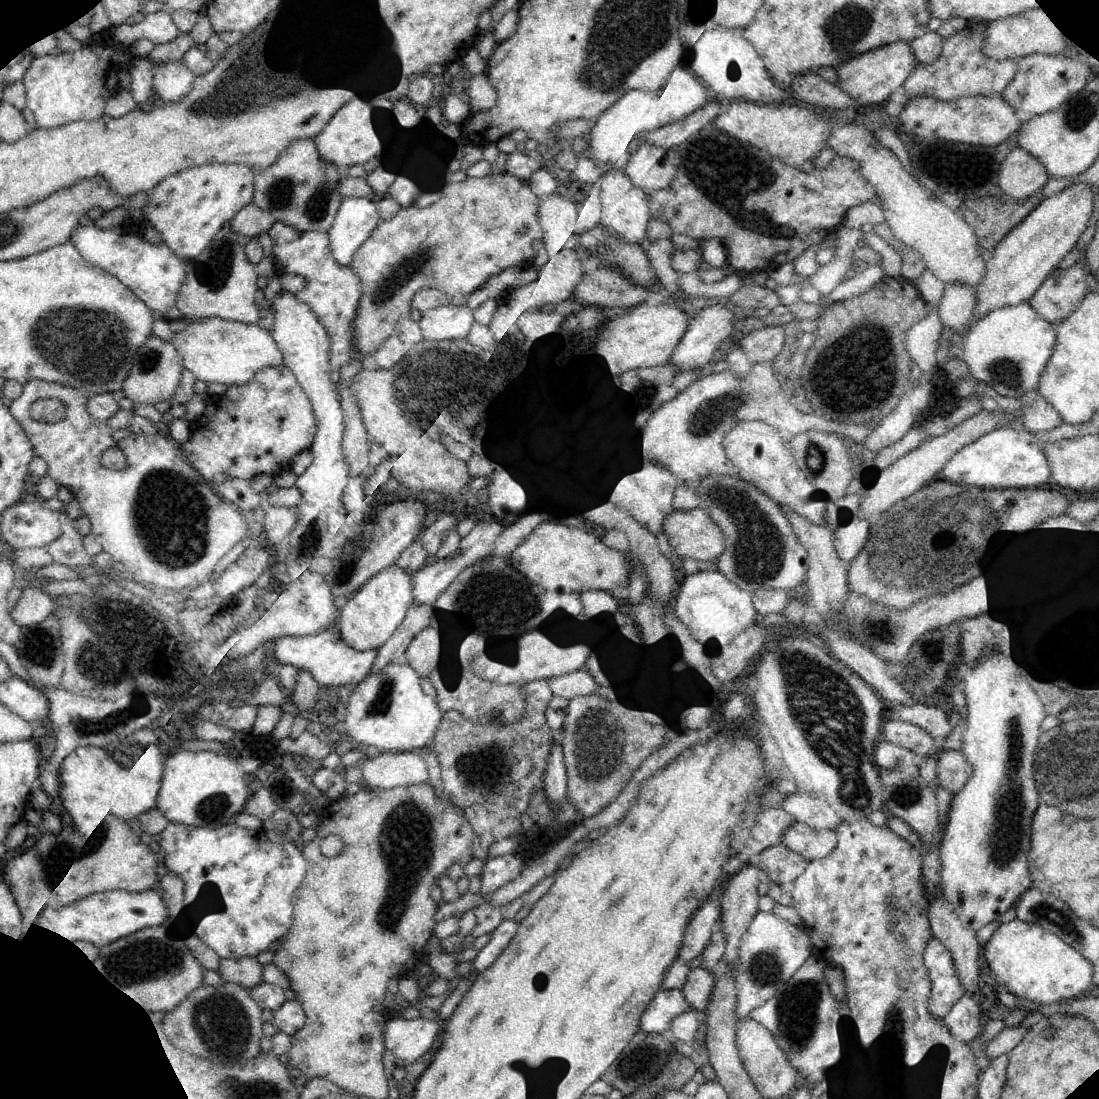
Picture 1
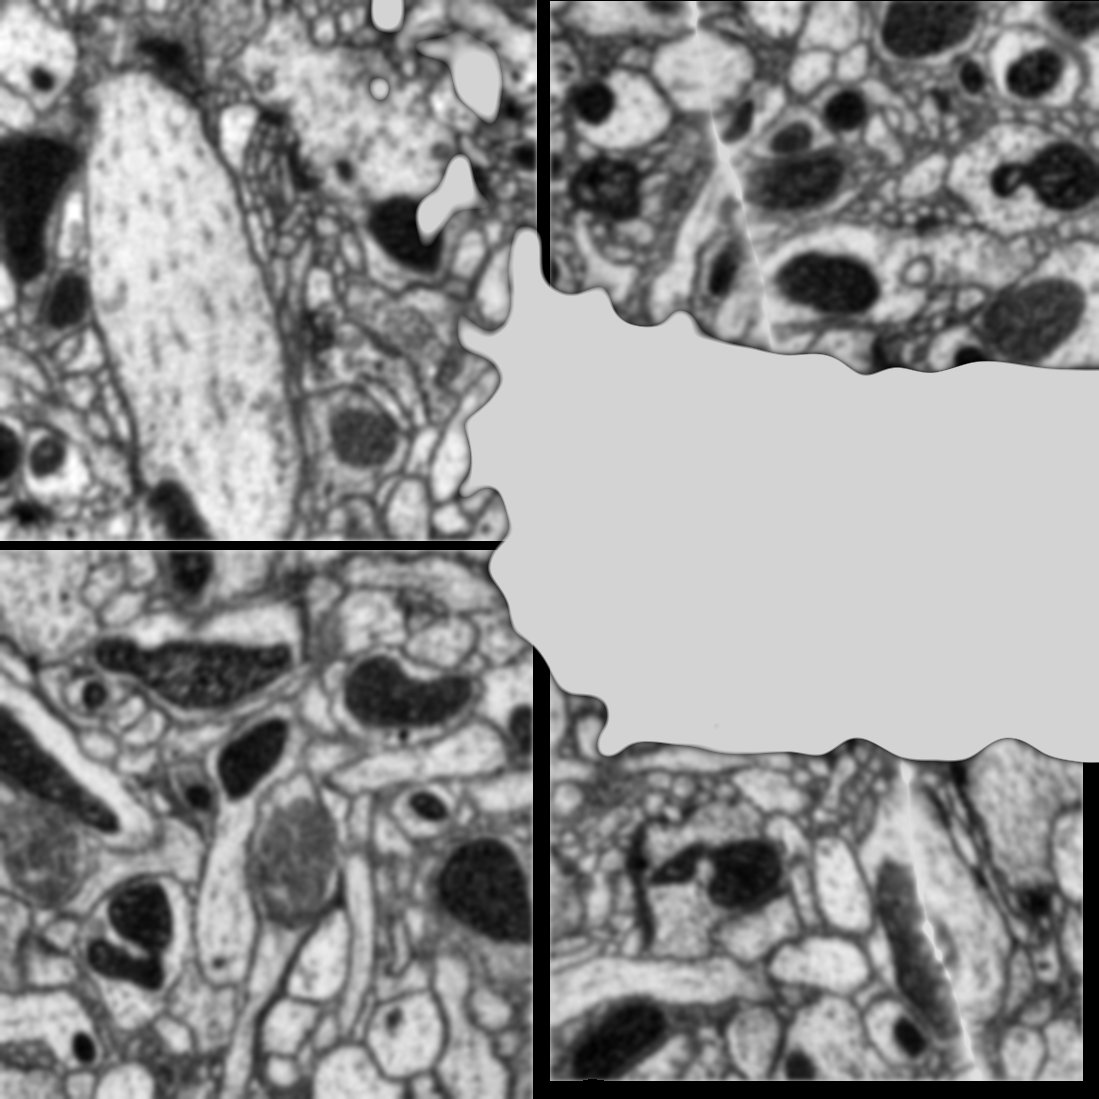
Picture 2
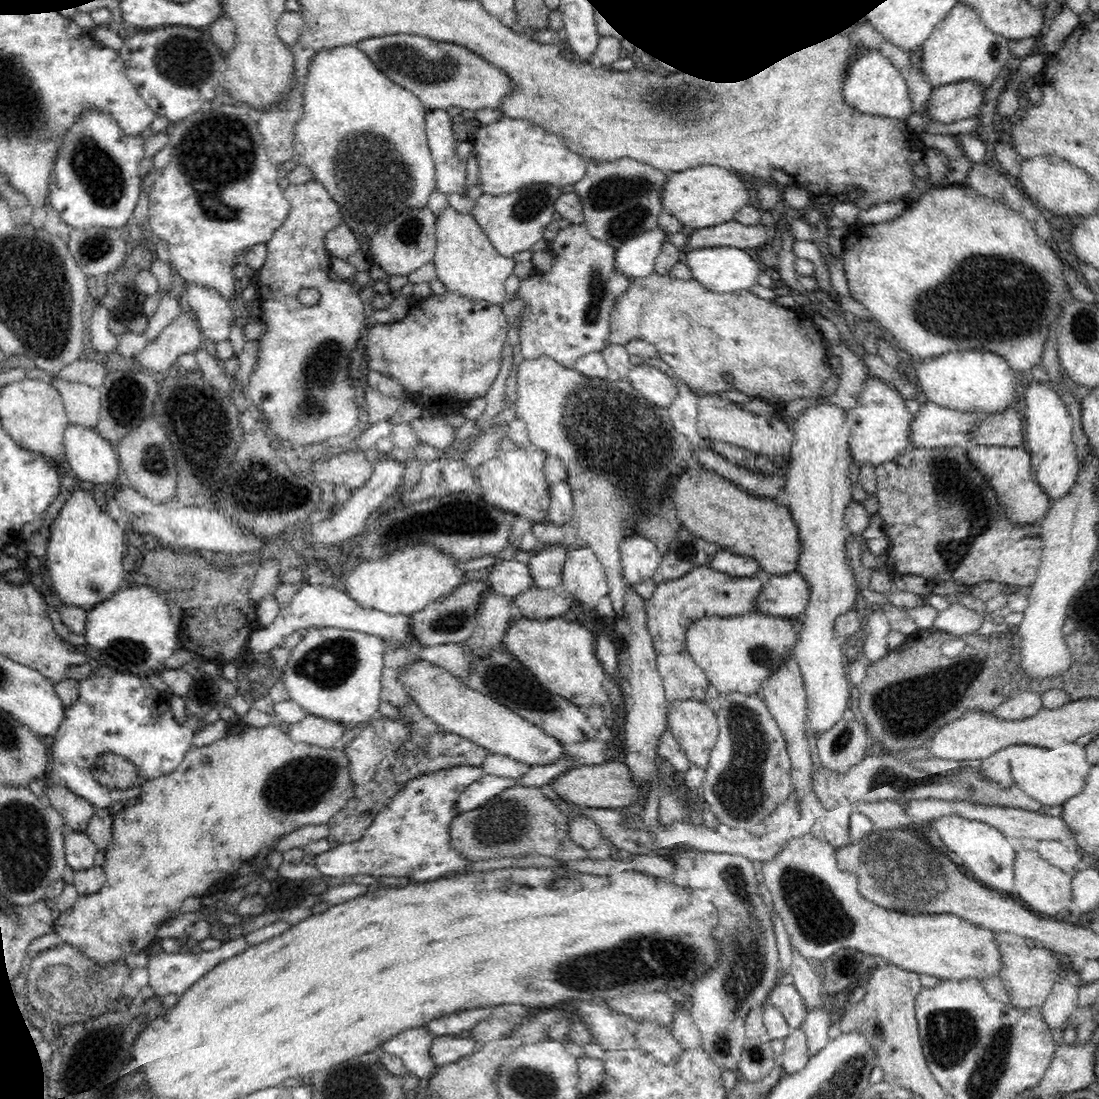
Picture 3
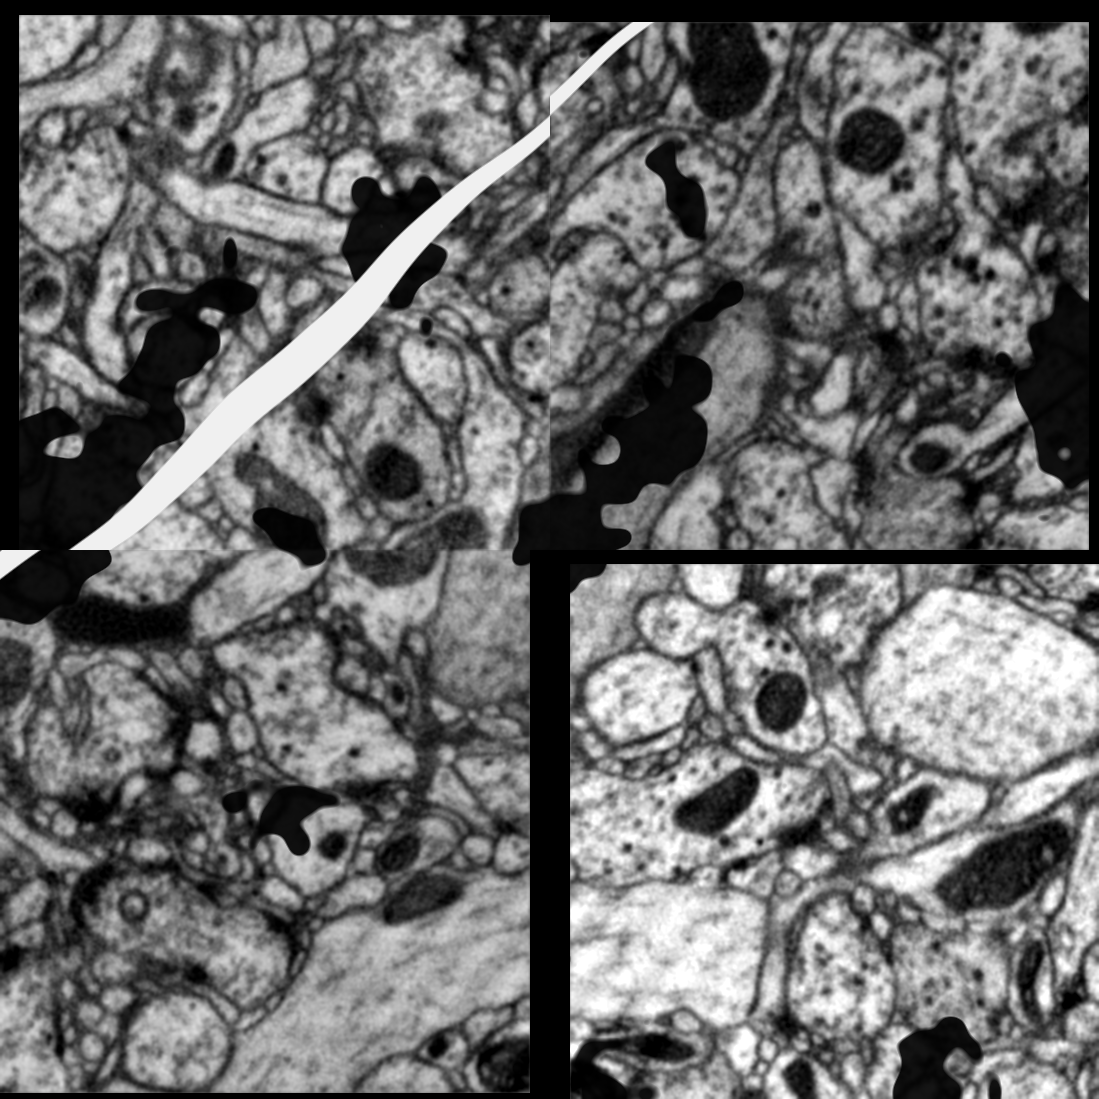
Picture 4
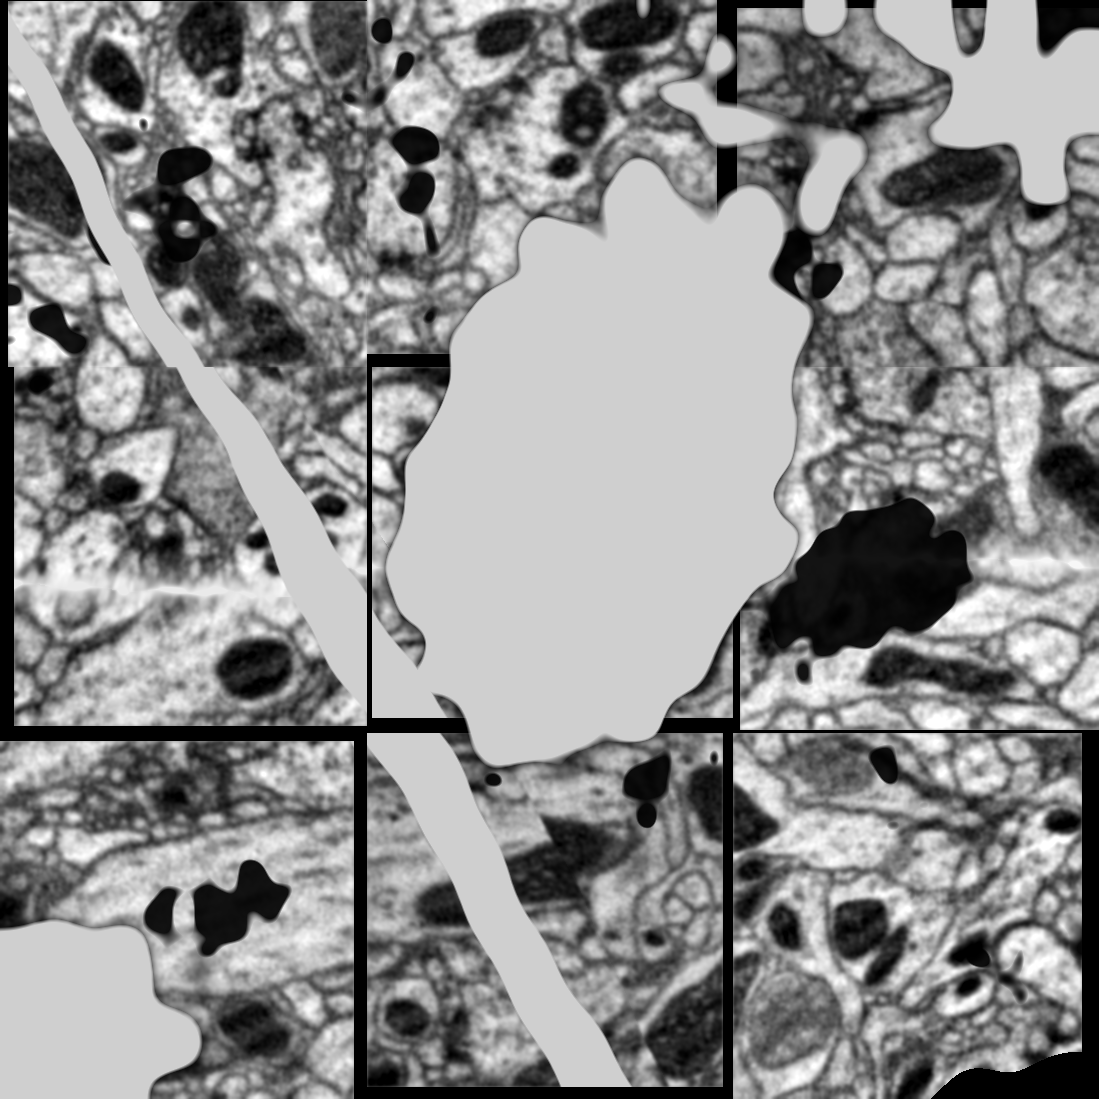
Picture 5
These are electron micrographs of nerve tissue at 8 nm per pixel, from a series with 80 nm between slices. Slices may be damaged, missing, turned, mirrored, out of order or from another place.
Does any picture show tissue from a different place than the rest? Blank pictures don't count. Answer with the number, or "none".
4

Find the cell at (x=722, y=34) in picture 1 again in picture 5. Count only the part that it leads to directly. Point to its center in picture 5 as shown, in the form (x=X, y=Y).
(x=988, y=326)

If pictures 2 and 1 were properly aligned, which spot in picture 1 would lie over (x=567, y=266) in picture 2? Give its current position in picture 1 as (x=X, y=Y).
(x=340, y=702)

